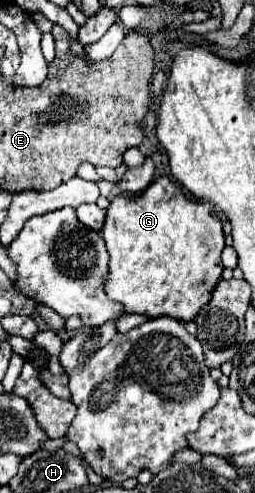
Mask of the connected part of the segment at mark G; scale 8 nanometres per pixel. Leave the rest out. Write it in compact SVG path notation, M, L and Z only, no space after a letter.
M159 176L137 196L115 196L107 208L101 234L109 250L109 280L105 282L105 292L111 300L121 302L127 314L193 320L199 308L209 302L209 294L221 278L223 266L219 254L225 246L221 218L213 212L213 206L189 200L167 176Z

